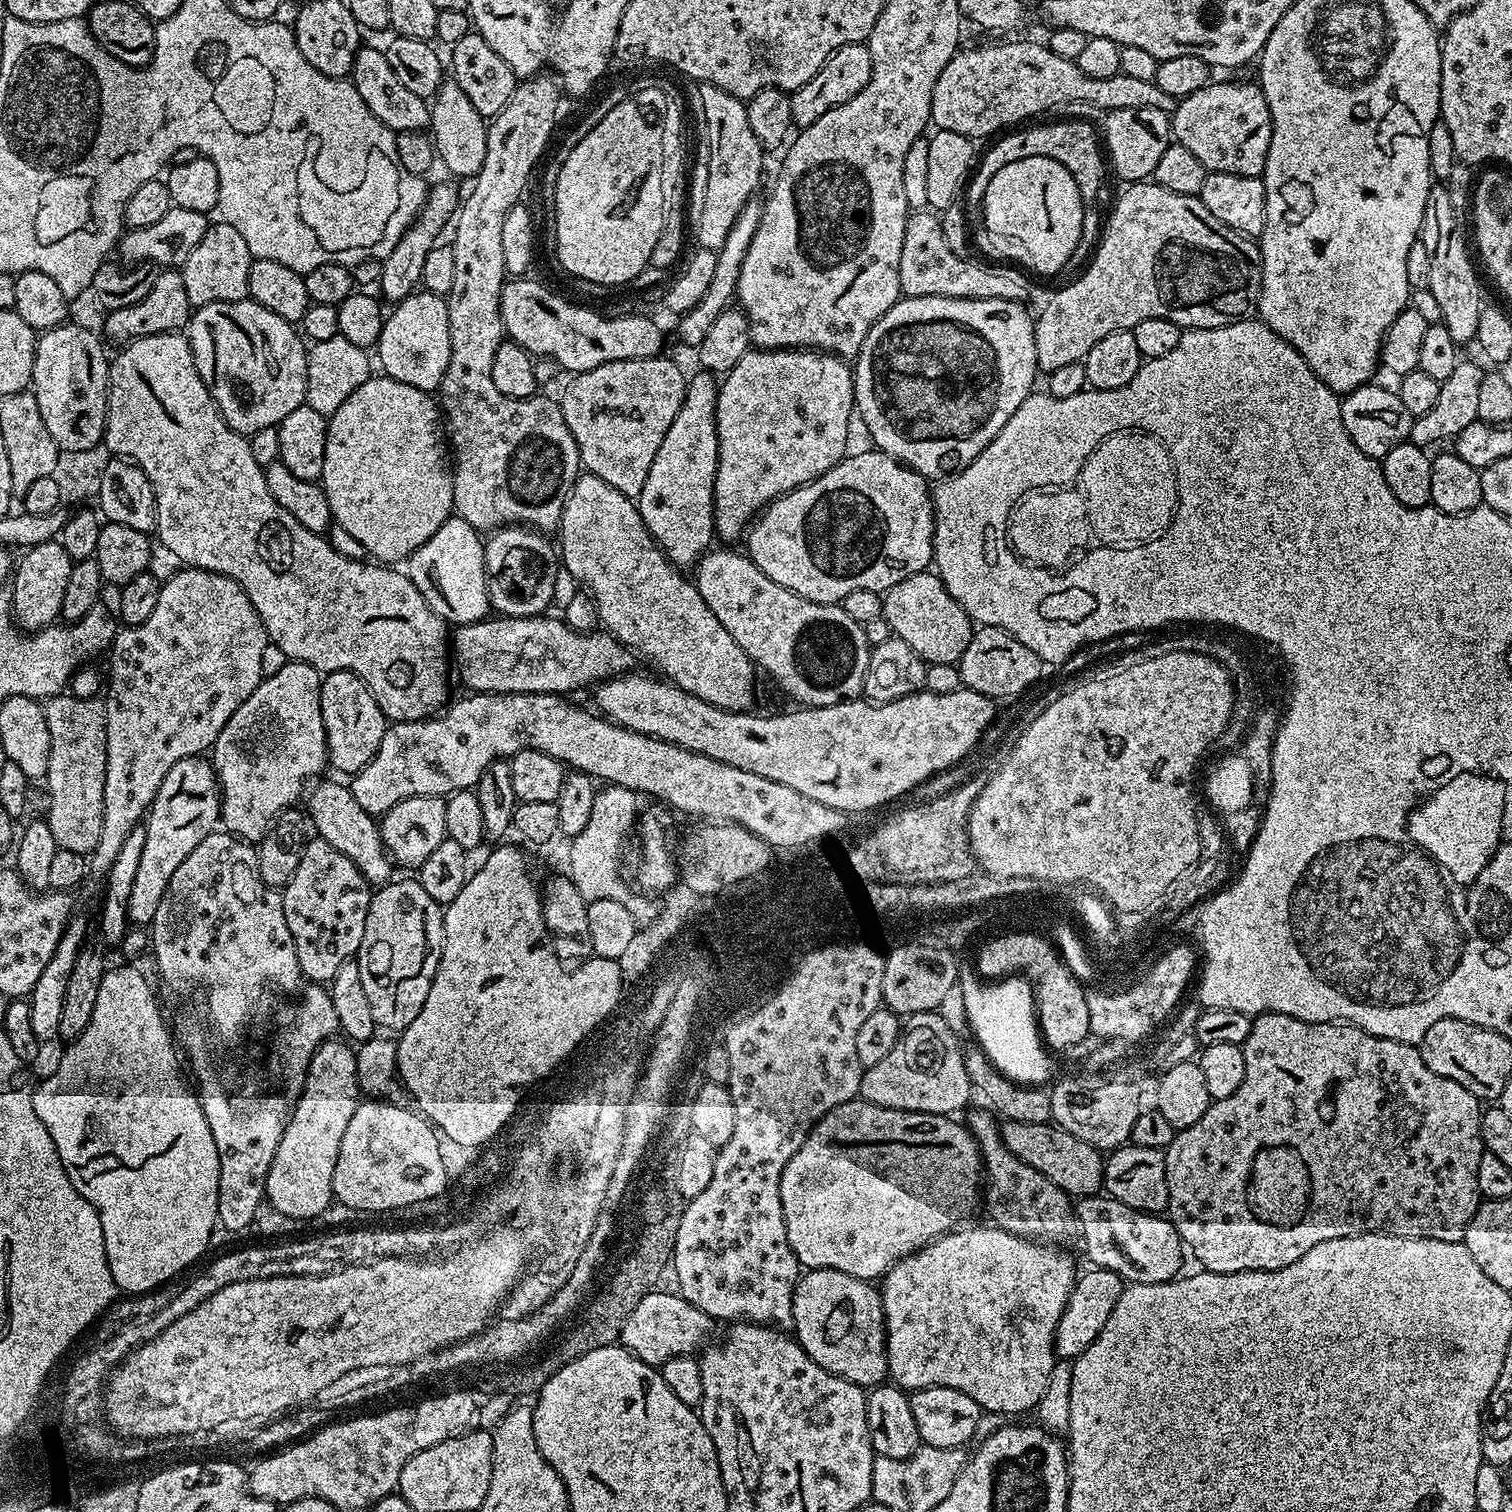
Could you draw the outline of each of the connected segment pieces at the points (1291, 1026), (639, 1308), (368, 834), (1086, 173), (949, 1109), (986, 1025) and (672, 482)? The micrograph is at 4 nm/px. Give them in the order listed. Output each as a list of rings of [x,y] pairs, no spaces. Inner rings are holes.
[[[1262,1012],[1253,1019],[1250,1034],[1242,1047],[1246,1058],[1246,1074],[1242,1077],[1242,1086],[1238,1086],[1238,1090],[1234,1090],[1230,1098],[1213,1100],[1206,1114],[1202,1114],[1202,1118],[1198,1118],[1194,1126],[1179,1129],[1173,1135],[1176,1137],[1173,1138],[1172,1145],[1164,1152],[1166,1183],[1169,1186],[1166,1216],[1178,1230],[1185,1249],[1191,1255],[1192,1252],[1196,1255],[1196,1260],[1200,1263],[1197,1265],[1201,1269],[1210,1272],[1258,1272],[1262,1268],[1259,1256],[1264,1244],[1277,1243],[1276,1248],[1280,1252],[1293,1250],[1296,1203],[1290,1194],[1280,1194],[1280,1156],[1284,1156],[1280,1148],[1294,1148],[1288,1144],[1300,1144],[1300,1152],[1304,1152],[1304,1156],[1308,1156],[1308,1164],[1312,1164],[1312,1180],[1316,1180],[1316,1200],[1307,1200],[1308,1210],[1300,1222],[1300,1240],[1304,1248],[1318,1246],[1318,1242],[1326,1242],[1330,1238],[1357,1236],[1367,1232],[1387,1232],[1390,1236],[1426,1238],[1455,1244],[1463,1241],[1466,1226],[1482,1203],[1478,1190],[1478,1158],[1482,1158],[1486,1150],[1484,1139],[1480,1136],[1482,1101],[1470,1094],[1466,1086],[1458,1086],[1458,1082],[1450,1082],[1450,1078],[1434,1074],[1434,1070],[1430,1070],[1426,1062],[1422,1062],[1419,1047],[1375,1036],[1347,1022],[1315,1024],[1299,1020],[1290,1014]]]
[[[650,1291],[634,1306],[624,1319],[618,1339],[632,1355],[653,1366],[662,1365],[675,1356],[695,1353],[705,1343],[703,1340],[711,1334],[714,1327],[711,1316],[690,1306],[690,1302],[686,1302],[675,1291],[660,1291]]]
[[[321,779],[315,785],[317,788],[313,792],[311,789],[306,796],[306,801],[308,800],[306,816],[314,832],[314,827],[316,827],[315,835],[319,839],[330,842],[330,846],[334,846],[334,850],[346,854],[346,858],[350,858],[354,862],[354,866],[358,866],[358,870],[368,879],[369,885],[383,886],[389,883],[394,876],[392,873],[394,861],[384,851],[379,823],[370,813],[362,810],[362,806],[358,806],[358,802],[354,802],[354,794],[347,783],[335,784],[332,780],[323,780]]]
[[[1056,120],[1053,124],[1036,123],[1040,122],[1032,122],[1027,126],[1020,126],[1015,130],[1005,131],[1003,135],[996,138],[1001,138],[1001,140],[993,139],[991,141],[993,144],[985,150],[984,157],[981,160],[979,157],[974,171],[967,181],[967,211],[969,213],[979,213],[981,211],[984,195],[986,194],[986,186],[990,186],[990,178],[994,178],[994,174],[998,174],[998,170],[1002,170],[1002,166],[1006,166],[1010,162],[1018,162],[1022,158],[1038,158],[1039,156],[1050,158],[1054,162],[1066,166],[1066,170],[1070,170],[1070,174],[1080,191],[1080,197],[1084,199],[1085,205],[1088,205],[1084,209],[1082,234],[1080,235],[1075,255],[1077,261],[1087,261],[1091,257],[1098,243],[1098,237],[1102,232],[1102,212],[1100,216],[1099,210],[1092,208],[1092,203],[1099,198],[1100,191],[1104,188],[1104,168],[1106,172],[1106,156],[1102,151],[1102,144],[1098,139],[1097,129],[1095,132],[1084,120]],[[1096,136],[1098,141],[1096,141]]]
[[[934,1011],[919,1012],[907,1017],[900,1029],[898,1042],[894,1042],[894,1050],[890,1050],[890,1054],[886,1054],[886,1058],[882,1058],[878,1066],[863,1069],[860,1078],[860,1096],[867,1103],[903,1112],[929,1112],[935,1116],[956,1114],[959,1108],[969,1107],[968,1099],[974,1096],[974,1089],[966,1074],[962,1040],[952,1033],[951,1026],[940,1015],[939,1011]]]
[[[968,968],[959,971],[958,996],[960,992],[964,1012],[980,1049],[1011,1081],[1023,1086],[1045,1085],[1053,1076],[1056,1064],[1039,1029],[1035,989],[1025,977],[1001,977],[987,982]]]
[[[705,370],[697,371],[697,376],[687,381],[684,389],[684,401],[678,410],[678,418],[670,422],[658,454],[654,454],[654,466],[646,474],[646,486],[638,497],[638,507],[642,522],[648,527],[648,533],[656,539],[656,544],[664,551],[664,556],[677,569],[688,570],[696,561],[713,547],[715,520],[713,518],[712,491],[718,466],[718,434],[716,433],[716,393],[718,380]]]

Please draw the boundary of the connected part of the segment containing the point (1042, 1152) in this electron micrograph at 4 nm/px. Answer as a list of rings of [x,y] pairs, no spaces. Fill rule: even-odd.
[[[1004,1120],[1000,1133],[1006,1146],[1018,1158],[1050,1178],[1063,1192],[1072,1198],[1095,1196],[1103,1187],[1103,1163],[1101,1151],[1074,1134],[1057,1127],[1055,1123],[1031,1124]]]

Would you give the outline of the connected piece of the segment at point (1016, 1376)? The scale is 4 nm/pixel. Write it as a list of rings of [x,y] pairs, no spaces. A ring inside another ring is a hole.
[[[983,1222],[984,1224],[976,1224],[973,1228],[964,1228],[965,1226],[957,1227],[955,1230],[945,1232],[944,1235],[933,1240],[932,1243],[927,1244],[925,1248],[920,1248],[917,1252],[912,1252],[909,1256],[903,1256],[903,1258],[895,1264],[893,1268],[888,1269],[882,1277],[882,1283],[879,1285],[878,1291],[880,1293],[880,1302],[884,1307],[884,1330],[886,1333],[886,1347],[888,1349],[888,1376],[891,1383],[896,1387],[905,1390],[915,1390],[918,1388],[933,1388],[934,1386],[942,1386],[943,1388],[949,1388],[950,1390],[962,1390],[962,1394],[966,1394],[966,1398],[974,1398],[974,1402],[985,1413],[999,1414],[1004,1418],[1012,1418],[1015,1412],[1028,1412],[1031,1413],[1035,1409],[1036,1403],[1042,1398],[1042,1390],[1046,1390],[1046,1382],[1050,1382],[1050,1370],[1054,1370],[1054,1366],[1057,1362],[1055,1342],[1056,1326],[1059,1323],[1059,1318],[1063,1314],[1064,1307],[1067,1304],[1067,1300],[1071,1296],[1071,1292],[1075,1288],[1076,1280],[1078,1277],[1078,1269],[1076,1270],[1076,1260],[1068,1252],[1063,1252],[1063,1247],[1057,1246],[1052,1242],[1041,1242],[1039,1240],[1033,1240],[1027,1236],[1015,1236],[1010,1234],[1006,1230],[997,1228],[991,1223]]]

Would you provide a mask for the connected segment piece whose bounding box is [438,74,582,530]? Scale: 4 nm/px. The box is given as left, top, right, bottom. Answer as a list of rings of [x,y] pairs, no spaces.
[[[552,74],[529,76],[517,83],[516,88],[510,94],[510,102],[506,102],[506,106],[502,106],[502,110],[498,115],[491,117],[488,124],[488,137],[486,138],[486,158],[482,162],[482,170],[471,181],[472,193],[465,200],[463,197],[458,208],[458,215],[454,220],[454,228],[456,224],[456,240],[453,239],[450,244],[454,252],[454,282],[446,295],[448,313],[450,314],[450,366],[446,366],[446,374],[442,378],[438,389],[438,403],[442,409],[443,419],[446,421],[446,432],[450,437],[450,448],[454,453],[452,506],[455,515],[461,516],[466,522],[470,522],[470,526],[474,526],[478,530],[485,530],[484,528],[495,530],[505,526],[527,526],[537,530],[559,529],[568,491],[574,486],[577,476],[581,475],[582,472],[578,446],[566,426],[559,403],[555,399],[547,400],[543,394],[527,396],[521,400],[518,398],[506,398],[506,394],[500,393],[498,386],[494,386],[494,378],[490,378],[490,369],[494,366],[494,350],[498,350],[498,346],[506,338],[504,319],[500,317],[500,295],[506,283],[504,259],[502,258],[502,222],[506,222],[506,214],[510,214],[510,210],[514,205],[521,203],[523,196],[520,195],[523,194],[524,187],[527,186],[528,179],[531,178],[532,171],[535,170],[536,163],[540,160],[540,155],[548,148],[548,139],[551,138],[552,131],[556,128],[556,111],[560,108],[560,92],[562,93],[561,85],[558,83],[557,77]]]

